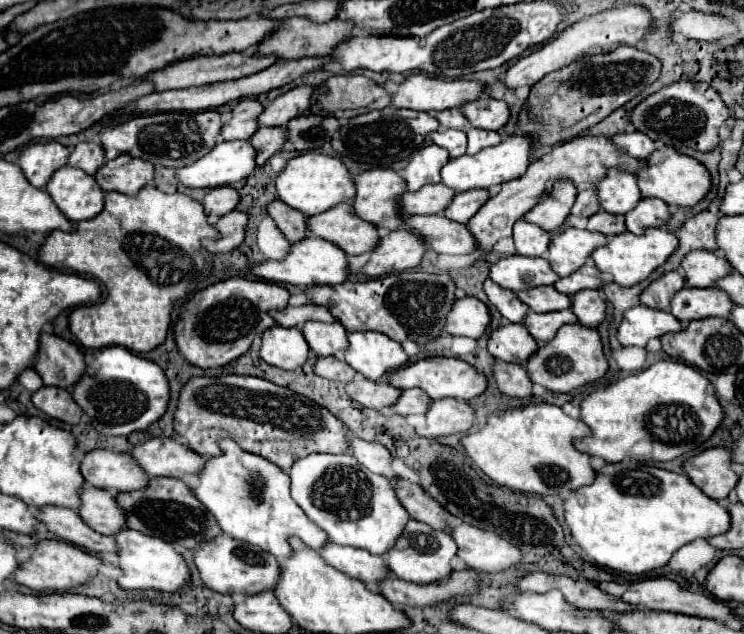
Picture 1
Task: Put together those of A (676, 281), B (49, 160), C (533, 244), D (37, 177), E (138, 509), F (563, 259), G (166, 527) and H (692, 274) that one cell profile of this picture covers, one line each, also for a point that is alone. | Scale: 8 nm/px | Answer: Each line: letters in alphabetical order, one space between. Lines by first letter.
A
B D
C
E G
F
H

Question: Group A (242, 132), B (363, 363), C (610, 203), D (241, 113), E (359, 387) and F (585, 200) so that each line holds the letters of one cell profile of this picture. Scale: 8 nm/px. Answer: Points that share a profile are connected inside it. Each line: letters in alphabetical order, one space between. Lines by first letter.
A D
B
C
E
F

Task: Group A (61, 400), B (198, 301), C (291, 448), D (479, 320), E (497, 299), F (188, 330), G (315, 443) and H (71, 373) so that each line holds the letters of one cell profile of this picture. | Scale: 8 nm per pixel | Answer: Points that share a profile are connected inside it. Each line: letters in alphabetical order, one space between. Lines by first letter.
A
B F
C G
D
E
H

